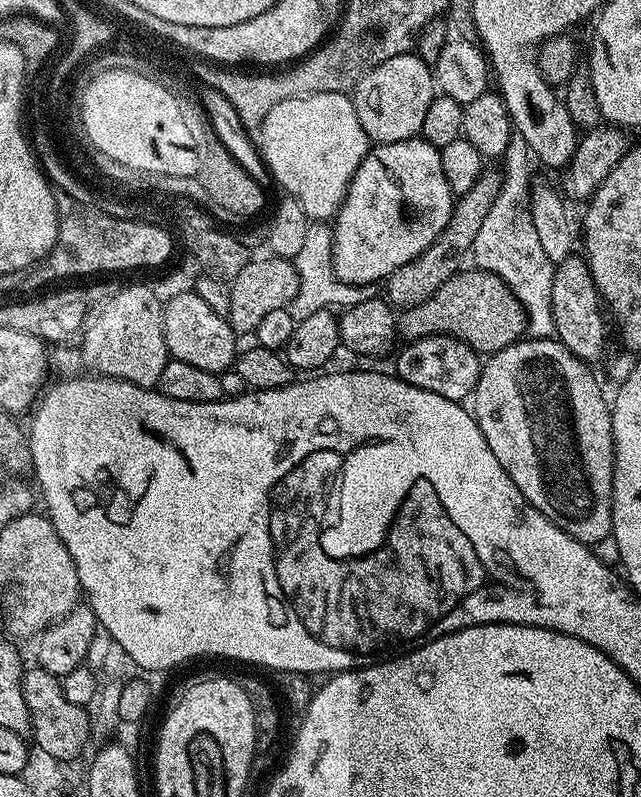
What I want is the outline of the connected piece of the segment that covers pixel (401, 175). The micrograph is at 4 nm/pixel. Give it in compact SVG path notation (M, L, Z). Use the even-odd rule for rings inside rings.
M413 138L369 147L334 220L332 265L336 277L351 284L376 284L391 276L394 270L406 266L406 262L419 258L444 233L444 227L452 218L453 203L454 194L442 168L440 149L429 140Z

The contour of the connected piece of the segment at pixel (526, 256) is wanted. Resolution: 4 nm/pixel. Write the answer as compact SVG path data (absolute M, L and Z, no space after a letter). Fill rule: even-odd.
M513 131L502 163L504 168L502 167L503 182L500 192L486 214L481 229L463 254L460 269L480 269L498 274L524 306L528 315L527 337L534 340L553 339L556 330L551 298L556 265L541 245L530 212L530 191L534 185L532 176L540 170L540 159L526 142L526 138L520 132Z

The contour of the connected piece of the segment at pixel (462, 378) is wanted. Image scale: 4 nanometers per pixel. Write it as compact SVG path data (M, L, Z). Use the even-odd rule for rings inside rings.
M423 336L421 340L413 340L403 346L405 348L396 360L394 372L410 386L418 386L422 390L457 402L467 401L476 391L482 360L465 340L453 336Z

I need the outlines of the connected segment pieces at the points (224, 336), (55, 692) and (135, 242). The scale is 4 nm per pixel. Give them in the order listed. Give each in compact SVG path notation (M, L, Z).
M193 290L180 292L164 304L164 337L171 359L190 362L190 366L199 366L217 374L227 372L235 365L238 355L236 333L228 325L225 317L219 316L206 306L202 298Z
M39 666L29 667L22 678L22 698L26 698L26 710L30 710L30 736L35 747L46 751L56 760L68 762L90 743L92 722L88 710L74 706L74 702L66 699L61 677Z
M54 191L58 210L58 238L46 265L52 276L92 276L95 272L132 272L135 268L167 265L174 256L173 233L163 223L114 217L94 205L83 204L67 192Z

